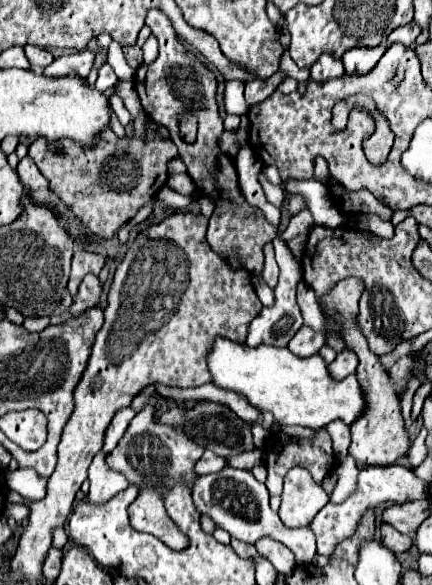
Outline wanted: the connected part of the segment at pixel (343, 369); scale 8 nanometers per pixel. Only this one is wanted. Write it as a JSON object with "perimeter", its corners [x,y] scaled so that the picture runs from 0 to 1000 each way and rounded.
{"perimeter":[[[796,598],[796,602],[782,602],[782,609],[769,622],[759,622],[759,632],[773,650],[792,650],[806,639],[819,639],[824,626],[829,626],[829,609],[810,598]]]}

